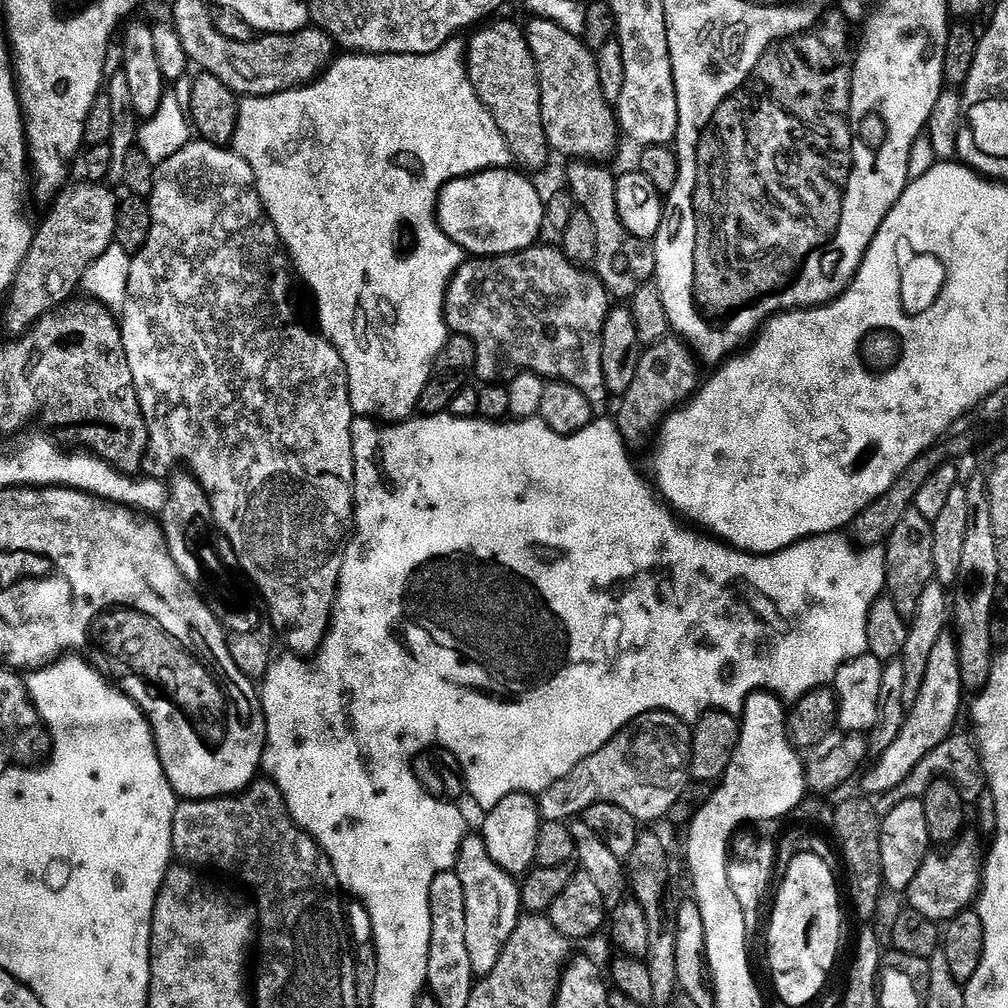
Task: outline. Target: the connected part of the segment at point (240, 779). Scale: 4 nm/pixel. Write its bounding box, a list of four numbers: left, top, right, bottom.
[127,686,262,800]

